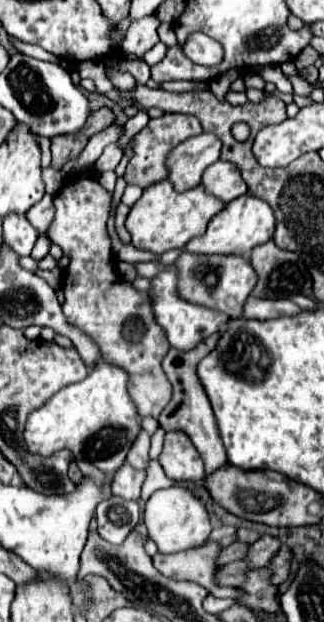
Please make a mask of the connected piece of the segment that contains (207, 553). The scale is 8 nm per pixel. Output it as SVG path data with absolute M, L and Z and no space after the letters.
M207 544L203 548L193 548L175 554L157 552L153 556L153 566L169 578L197 583L215 597L237 599L241 596L239 587L219 586L213 578L217 550L217 544Z

